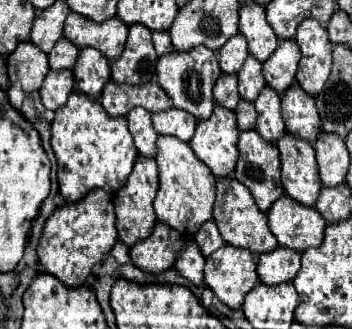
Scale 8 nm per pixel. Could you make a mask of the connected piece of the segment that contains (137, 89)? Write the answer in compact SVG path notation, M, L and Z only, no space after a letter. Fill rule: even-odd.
M111 81L107 83L107 87L103 87L101 105L109 115L121 117L121 115L127 115L137 105L147 109L149 113L155 113L155 111L169 109L173 103L157 83L127 85L127 83Z

